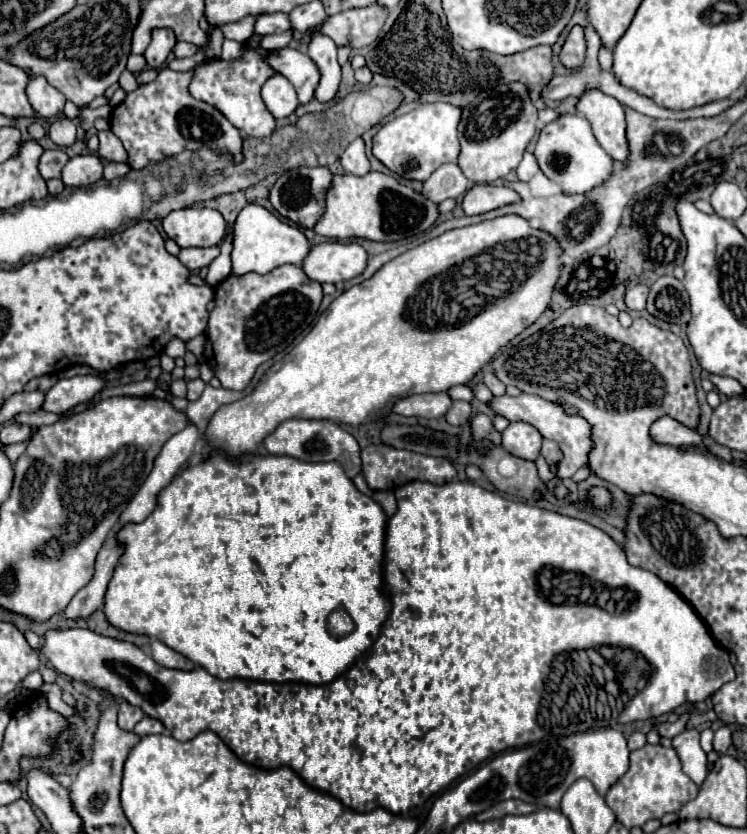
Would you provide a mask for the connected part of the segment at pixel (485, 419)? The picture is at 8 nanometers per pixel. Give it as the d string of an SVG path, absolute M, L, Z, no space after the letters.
M476 413L470 419L470 431L472 431L474 441L492 441L494 445L502 445L500 433L494 429L492 419L488 415L484 415L484 413Z

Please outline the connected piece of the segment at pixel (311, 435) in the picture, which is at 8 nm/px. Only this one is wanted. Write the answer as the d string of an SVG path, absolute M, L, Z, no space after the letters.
M290 419L278 425L278 429L266 437L264 449L272 455L288 455L300 461L336 461L344 467L346 475L354 479L360 469L360 447L358 441L332 421L310 421L310 419Z

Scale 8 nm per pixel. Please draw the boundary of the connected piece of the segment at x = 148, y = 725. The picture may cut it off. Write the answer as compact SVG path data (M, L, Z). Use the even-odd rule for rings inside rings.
M144 717L140 723L136 723L134 733L144 737L144 735L152 735L152 733L164 733L164 725L158 719L152 717Z

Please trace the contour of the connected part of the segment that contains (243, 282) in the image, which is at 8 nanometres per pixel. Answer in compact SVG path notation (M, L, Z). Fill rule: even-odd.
M280 265L266 275L230 275L220 281L208 319L204 357L222 381L222 387L242 391L254 377L258 365L288 349L314 321L322 295L322 285L312 281L300 265Z

